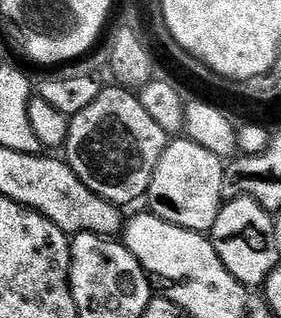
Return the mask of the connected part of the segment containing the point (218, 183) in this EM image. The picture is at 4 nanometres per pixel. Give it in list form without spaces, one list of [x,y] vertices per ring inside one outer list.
[[[180,136],[169,141],[168,147],[162,152],[162,160],[158,160],[158,168],[154,168],[154,176],[150,180],[150,188],[146,195],[147,209],[175,226],[187,230],[211,232],[214,228],[214,220],[218,220],[220,207],[225,201],[225,169],[225,163],[218,156],[214,156],[214,152],[206,152],[206,148],[202,148],[196,142],[189,142],[187,137]]]

